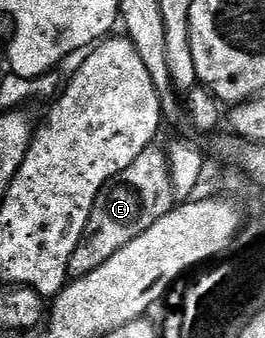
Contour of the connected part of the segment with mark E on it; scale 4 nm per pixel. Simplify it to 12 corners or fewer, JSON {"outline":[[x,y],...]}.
{"outline":[[168,149],[141,150],[97,194],[68,277],[93,274],[165,218]]}

